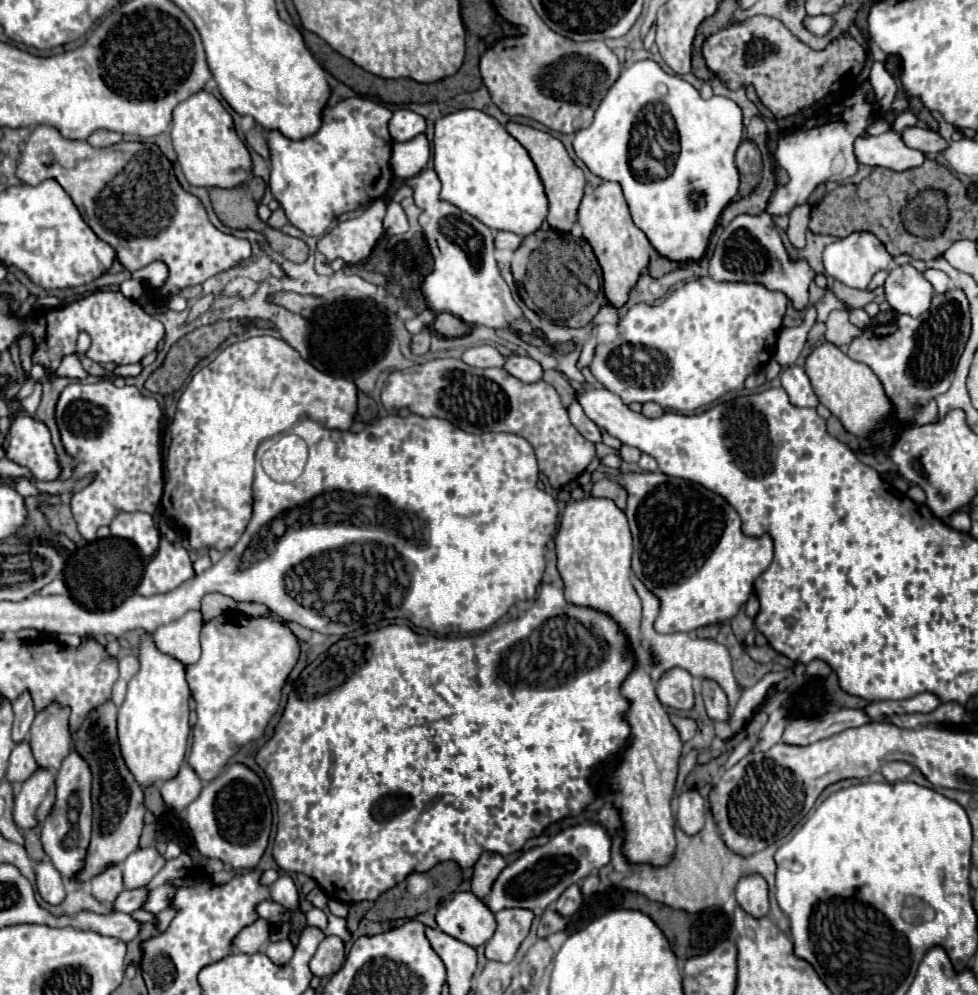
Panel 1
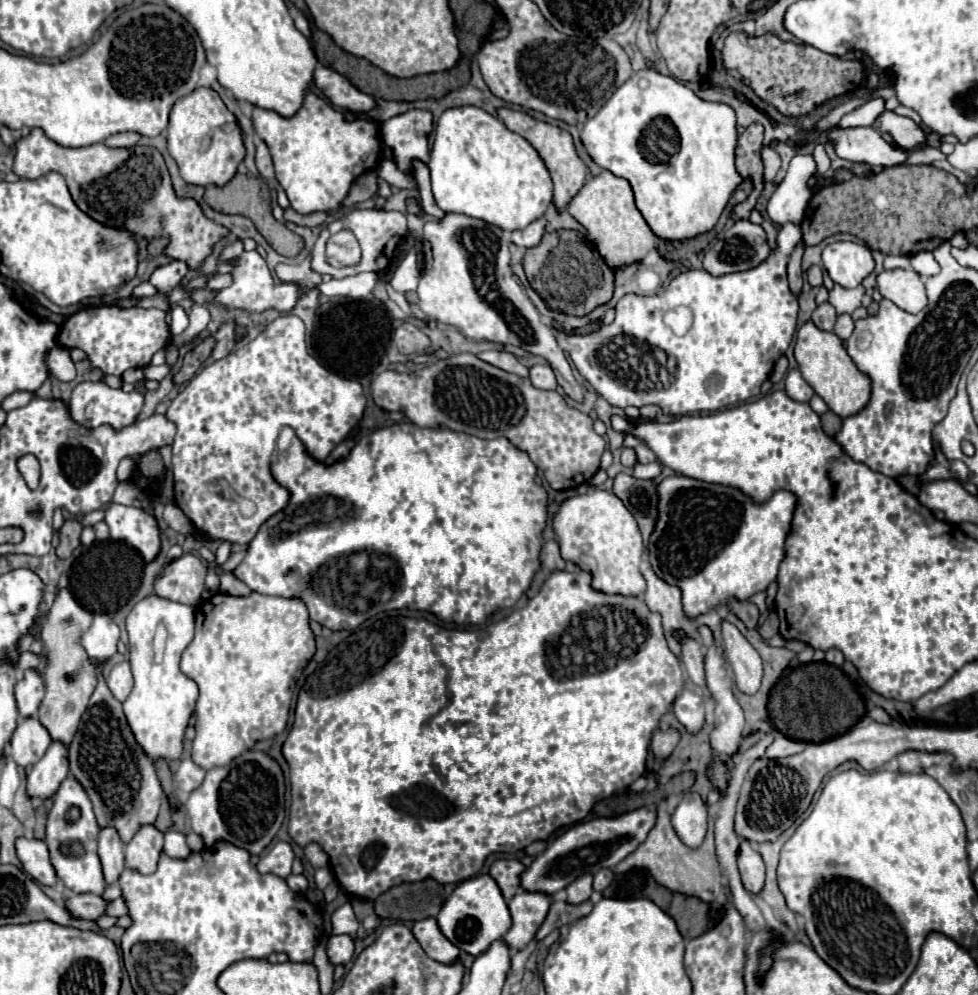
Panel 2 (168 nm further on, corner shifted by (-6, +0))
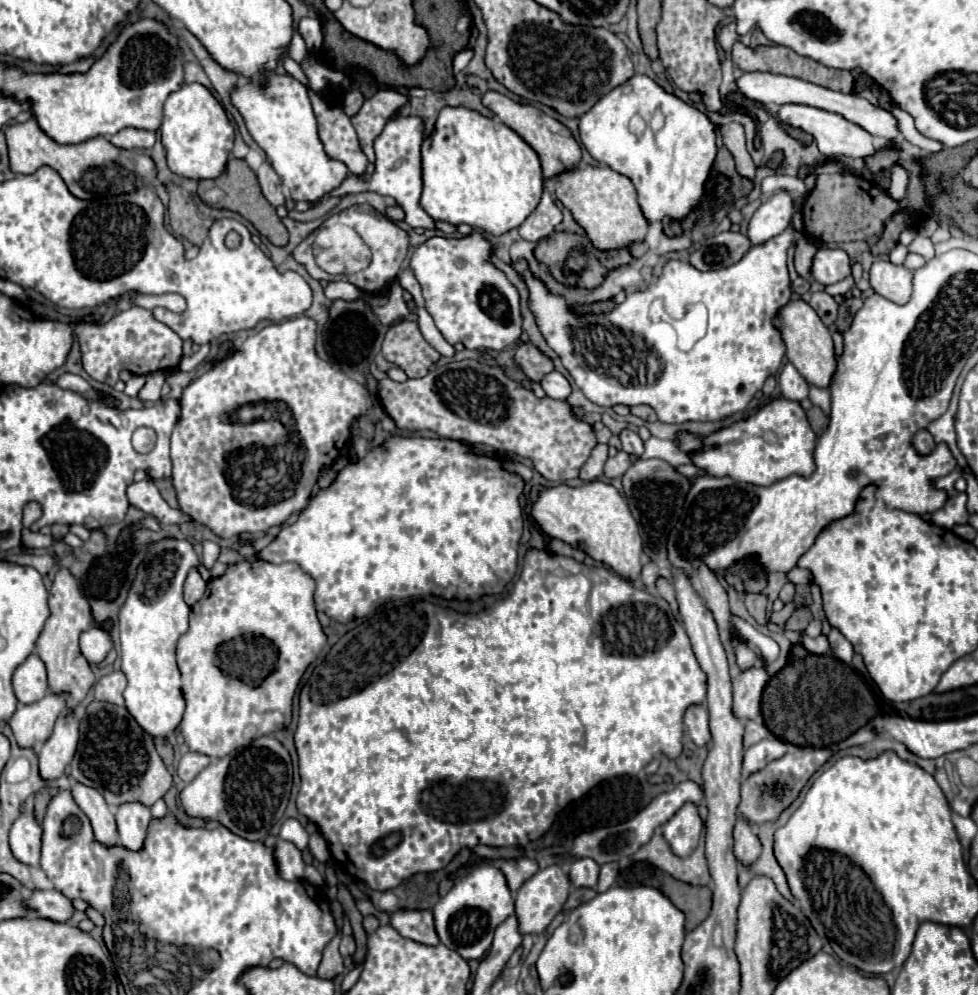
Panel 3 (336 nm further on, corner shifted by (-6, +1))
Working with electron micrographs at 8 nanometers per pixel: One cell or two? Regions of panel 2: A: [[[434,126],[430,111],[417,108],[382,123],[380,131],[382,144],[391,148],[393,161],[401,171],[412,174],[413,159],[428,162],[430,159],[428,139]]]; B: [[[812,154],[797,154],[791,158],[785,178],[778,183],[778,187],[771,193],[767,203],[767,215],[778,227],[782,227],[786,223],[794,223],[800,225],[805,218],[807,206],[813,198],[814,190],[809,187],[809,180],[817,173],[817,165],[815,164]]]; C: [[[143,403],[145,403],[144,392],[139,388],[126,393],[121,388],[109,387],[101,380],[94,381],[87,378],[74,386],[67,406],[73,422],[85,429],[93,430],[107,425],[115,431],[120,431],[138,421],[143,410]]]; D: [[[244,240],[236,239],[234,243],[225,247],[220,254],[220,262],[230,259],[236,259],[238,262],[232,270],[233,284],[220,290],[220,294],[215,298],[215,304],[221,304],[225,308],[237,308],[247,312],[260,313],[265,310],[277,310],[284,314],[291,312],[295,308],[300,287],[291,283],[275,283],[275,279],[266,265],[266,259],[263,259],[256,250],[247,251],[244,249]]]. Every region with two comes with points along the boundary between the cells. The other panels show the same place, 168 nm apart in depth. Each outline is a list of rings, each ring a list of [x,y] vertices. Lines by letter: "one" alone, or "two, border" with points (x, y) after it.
A: one
B: one
C: one
D: one

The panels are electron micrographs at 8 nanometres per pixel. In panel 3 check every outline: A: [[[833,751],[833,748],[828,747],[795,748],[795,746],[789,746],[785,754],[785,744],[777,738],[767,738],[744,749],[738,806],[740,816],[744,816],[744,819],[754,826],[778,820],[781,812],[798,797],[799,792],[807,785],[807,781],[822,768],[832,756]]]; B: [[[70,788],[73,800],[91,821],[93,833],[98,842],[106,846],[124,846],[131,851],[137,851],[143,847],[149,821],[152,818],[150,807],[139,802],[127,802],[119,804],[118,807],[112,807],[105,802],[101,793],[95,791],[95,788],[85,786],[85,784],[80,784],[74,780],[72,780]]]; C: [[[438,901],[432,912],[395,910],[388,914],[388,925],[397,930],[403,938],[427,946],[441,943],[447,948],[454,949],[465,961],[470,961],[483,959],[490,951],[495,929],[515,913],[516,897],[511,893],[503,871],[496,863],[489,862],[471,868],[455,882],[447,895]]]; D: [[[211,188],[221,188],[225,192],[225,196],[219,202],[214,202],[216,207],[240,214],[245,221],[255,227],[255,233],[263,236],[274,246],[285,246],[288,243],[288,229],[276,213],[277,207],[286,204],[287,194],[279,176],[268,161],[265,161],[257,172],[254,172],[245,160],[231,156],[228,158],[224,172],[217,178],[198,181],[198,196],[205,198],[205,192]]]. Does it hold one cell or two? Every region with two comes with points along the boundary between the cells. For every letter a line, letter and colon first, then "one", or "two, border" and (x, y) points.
A: two, border (784, 754), (769, 761), (761, 769), (742, 779)
B: two, border (114, 807), (113, 814), (118, 844)
C: two, border (432, 912), (434, 930), (440, 942)
D: two, border (256, 172), (255, 175), (262, 195), (275, 208)

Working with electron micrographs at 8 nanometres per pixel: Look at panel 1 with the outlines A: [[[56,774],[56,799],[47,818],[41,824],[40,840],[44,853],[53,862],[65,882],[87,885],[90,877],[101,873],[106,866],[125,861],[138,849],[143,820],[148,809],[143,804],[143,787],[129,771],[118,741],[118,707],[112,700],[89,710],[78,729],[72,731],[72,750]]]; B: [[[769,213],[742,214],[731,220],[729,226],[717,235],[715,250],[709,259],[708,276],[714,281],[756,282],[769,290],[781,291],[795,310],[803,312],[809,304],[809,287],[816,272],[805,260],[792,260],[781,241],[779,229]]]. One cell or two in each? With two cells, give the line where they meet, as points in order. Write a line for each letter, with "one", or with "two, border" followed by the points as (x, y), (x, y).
A: two, border (72, 750), (88, 766), (91, 776), (91, 833), (84, 866), (73, 877), (73, 880)
B: one

